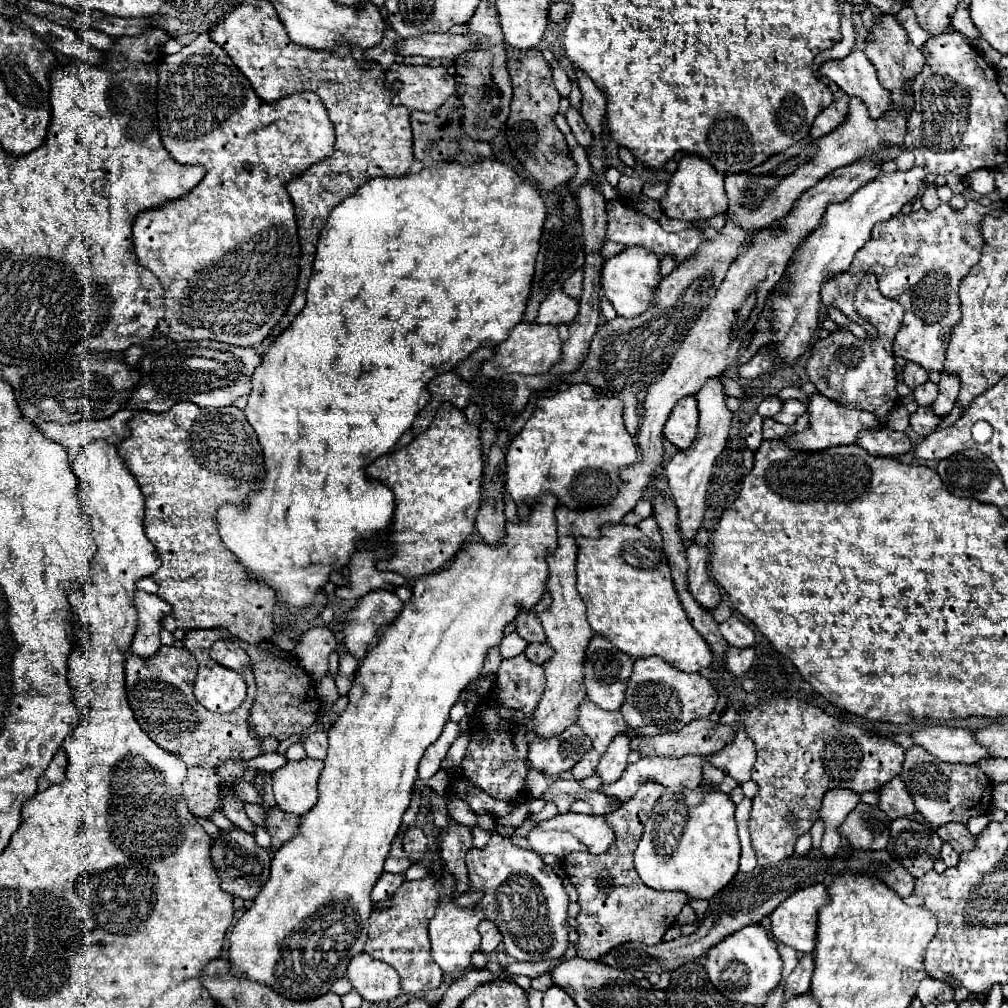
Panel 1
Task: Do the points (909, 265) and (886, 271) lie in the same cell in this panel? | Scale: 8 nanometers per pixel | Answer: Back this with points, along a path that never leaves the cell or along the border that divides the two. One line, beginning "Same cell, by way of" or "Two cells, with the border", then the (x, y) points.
Same cell, by way of (899, 273)

